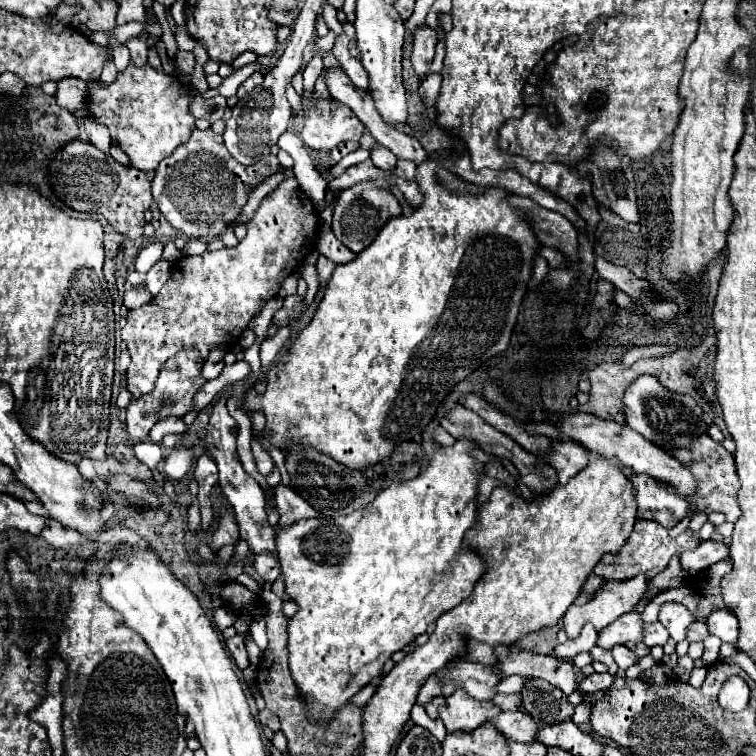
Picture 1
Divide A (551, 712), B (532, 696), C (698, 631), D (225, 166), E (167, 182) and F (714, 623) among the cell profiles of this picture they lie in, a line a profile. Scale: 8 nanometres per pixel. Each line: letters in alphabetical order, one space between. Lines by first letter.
A B
C
D E
F

